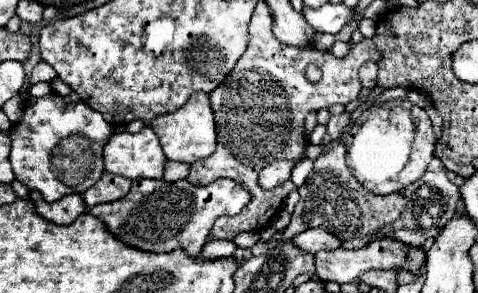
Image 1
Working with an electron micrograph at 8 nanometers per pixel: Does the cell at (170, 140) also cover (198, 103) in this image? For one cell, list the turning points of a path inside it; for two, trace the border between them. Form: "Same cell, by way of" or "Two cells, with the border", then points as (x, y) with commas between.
Same cell, by way of (182, 121)

